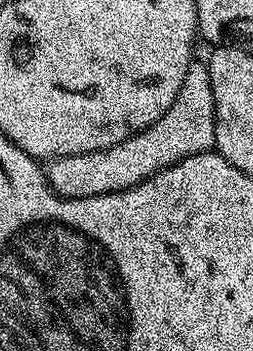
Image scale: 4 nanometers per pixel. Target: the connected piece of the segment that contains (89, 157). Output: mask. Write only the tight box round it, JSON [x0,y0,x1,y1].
[47,59,216,199]

